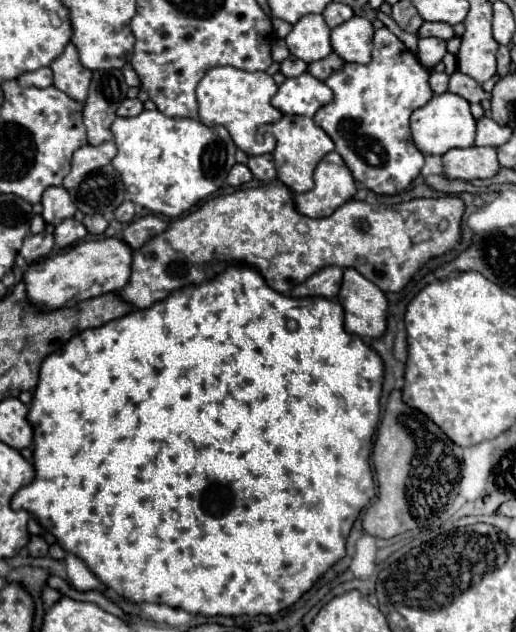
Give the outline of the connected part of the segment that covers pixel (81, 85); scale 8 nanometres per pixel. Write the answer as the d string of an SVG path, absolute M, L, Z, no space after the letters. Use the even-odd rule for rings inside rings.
M69 43L63 51L61 57L57 57L51 63L53 75L55 75L55 87L61 89L63 93L67 93L71 99L83 103L87 99L87 91L89 91L89 83L91 83L91 73L89 69L85 69L79 61L79 53L77 47L73 43Z

